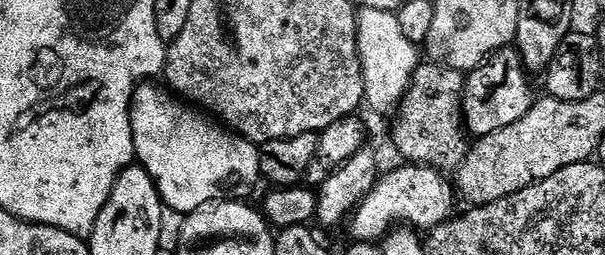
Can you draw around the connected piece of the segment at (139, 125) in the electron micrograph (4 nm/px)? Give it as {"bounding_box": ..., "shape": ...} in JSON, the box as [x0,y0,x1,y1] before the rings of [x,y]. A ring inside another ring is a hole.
{"bounding_box":[133,85,263,212],"shape":[[[140,85],[135,91],[133,103],[133,125],[135,127],[135,153],[138,161],[151,172],[151,177],[159,184],[159,192],[164,203],[175,210],[190,212],[198,206],[214,202],[226,190],[239,190],[242,186],[255,186],[261,182],[263,160],[261,150],[250,137],[222,125],[214,126],[206,113],[200,112],[194,105],[184,104],[170,89],[159,86]]]}

